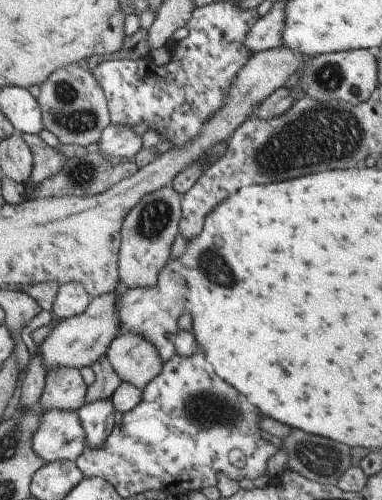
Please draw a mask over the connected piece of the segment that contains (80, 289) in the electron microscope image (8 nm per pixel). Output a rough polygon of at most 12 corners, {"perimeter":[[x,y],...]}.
{"perimeter":[[82,283],[63,284],[53,313],[64,320],[82,315],[91,294]]}

